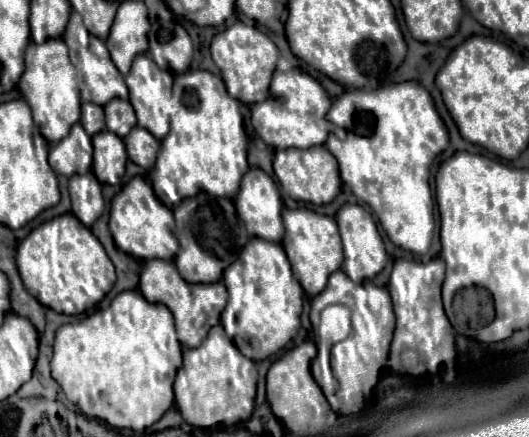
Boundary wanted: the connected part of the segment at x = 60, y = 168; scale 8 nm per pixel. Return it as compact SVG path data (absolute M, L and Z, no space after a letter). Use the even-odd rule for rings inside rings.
M79 123L49 151L49 165L59 175L85 174L92 166L91 138Z

